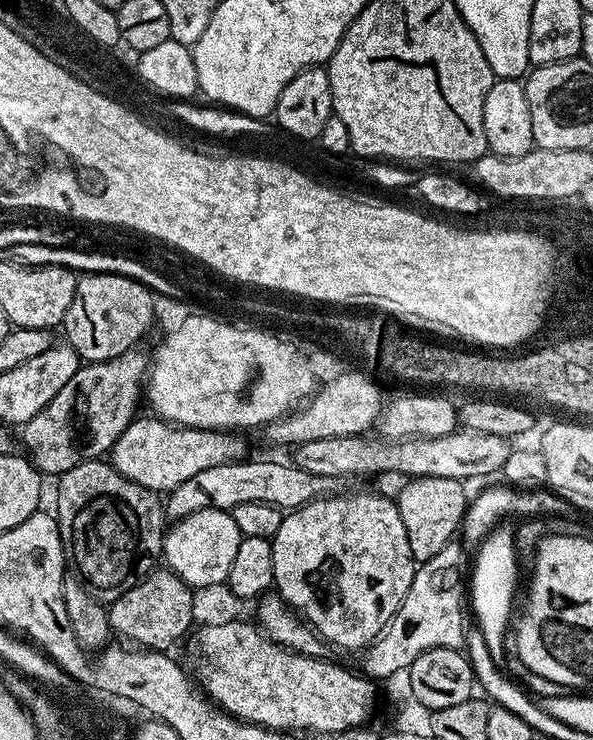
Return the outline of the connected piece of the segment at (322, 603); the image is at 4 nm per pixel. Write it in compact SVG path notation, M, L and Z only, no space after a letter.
M376 490L352 492L349 496L344 495L321 496L320 499L311 500L309 504L303 504L301 508L289 511L285 515L282 526L278 526L278 534L274 534L271 539L274 550L274 578L272 582L275 591L288 603L289 608L299 613L331 647L333 644L336 648L363 650L388 627L398 606L402 606L402 598L406 598L406 590L410 590L410 582L416 573L418 561L412 556L410 538L406 538L406 526L402 526L402 514L393 497L382 496Z

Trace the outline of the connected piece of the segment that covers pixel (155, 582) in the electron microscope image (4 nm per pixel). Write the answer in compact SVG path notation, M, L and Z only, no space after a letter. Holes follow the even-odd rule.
M160 566L143 576L133 588L126 590L107 605L108 626L113 633L125 636L125 641L144 650L168 650L193 627L191 614L193 589L188 587L178 574ZM133 640L133 641L132 641Z

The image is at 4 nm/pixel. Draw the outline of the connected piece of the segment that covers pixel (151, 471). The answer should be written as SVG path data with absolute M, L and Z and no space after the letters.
M148 414L145 420L133 418L130 426L122 430L122 434L116 439L116 444L110 453L110 463L117 468L122 475L138 482L138 486L146 486L146 490L157 494L167 494L173 492L186 478L194 478L198 470L210 470L210 466L222 466L231 464L234 460L245 459L243 435L232 430L221 430L212 432L209 428L182 428L178 424L170 424L166 420L161 420L155 415Z

